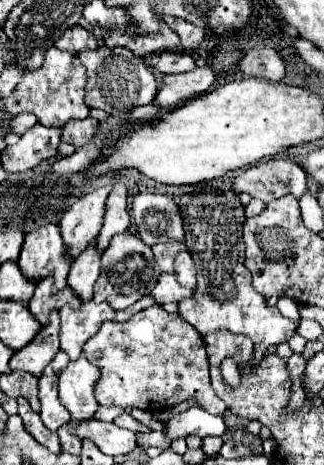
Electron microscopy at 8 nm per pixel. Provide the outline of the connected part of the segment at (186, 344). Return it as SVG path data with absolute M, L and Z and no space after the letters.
M161 306L141 310L127 322L105 322L99 332L85 342L83 354L101 370L101 380L95 386L95 398L101 406L131 406L147 412L161 412L189 398L195 398L211 414L223 414L227 410L227 406L223 406L223 400L217 398L211 388L209 362L203 338L189 322L183 322L179 314L169 314Z

